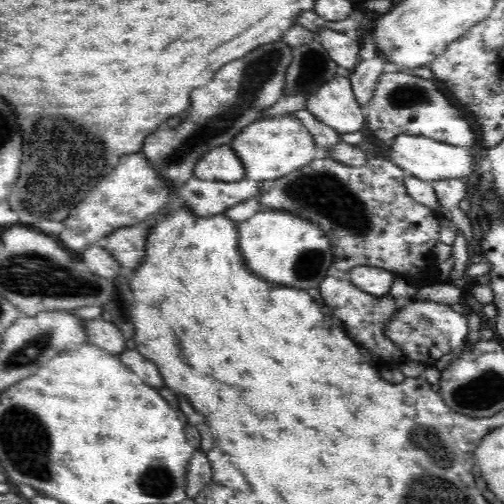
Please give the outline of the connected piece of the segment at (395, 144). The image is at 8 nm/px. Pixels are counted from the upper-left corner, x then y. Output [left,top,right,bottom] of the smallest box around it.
[389,135,477,181]

